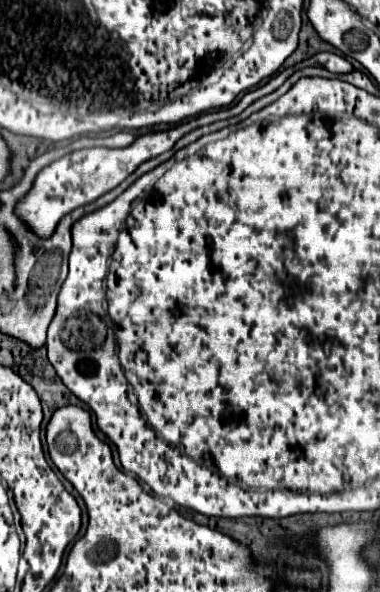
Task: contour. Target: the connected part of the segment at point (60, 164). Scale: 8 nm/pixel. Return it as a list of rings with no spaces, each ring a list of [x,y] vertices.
[[[290,67],[290,69],[284,69],[282,73],[278,73],[276,77],[272,77],[266,85],[254,89],[254,91],[248,91],[234,107],[228,107],[228,109],[222,109],[222,111],[214,111],[214,113],[206,113],[206,115],[200,115],[200,117],[194,117],[190,121],[184,121],[184,123],[178,123],[166,131],[150,131],[150,133],[144,133],[140,137],[136,137],[136,141],[124,149],[108,149],[108,147],[92,147],[92,149],[80,149],[80,151],[72,151],[68,155],[64,155],[62,159],[54,161],[52,165],[44,167],[44,171],[40,171],[40,175],[36,177],[34,181],[34,187],[32,191],[20,201],[18,205],[18,215],[20,219],[24,219],[28,223],[28,227],[32,227],[32,231],[36,235],[40,235],[42,239],[44,237],[50,237],[50,233],[56,229],[58,221],[70,213],[72,209],[78,209],[86,203],[92,203],[96,197],[108,193],[110,189],[114,189],[120,181],[124,181],[132,171],[136,171],[138,165],[142,165],[144,161],[152,159],[152,157],[158,157],[162,155],[164,151],[172,149],[172,145],[184,137],[186,133],[190,133],[192,129],[198,129],[202,125],[210,125],[214,121],[220,121],[220,119],[230,119],[234,115],[240,115],[250,103],[254,103],[256,99],[276,91],[284,81],[286,77],[290,77],[292,73],[296,71],[296,67]]]

